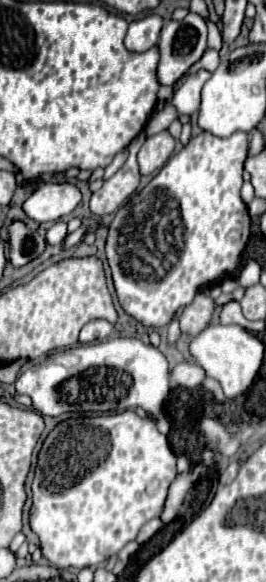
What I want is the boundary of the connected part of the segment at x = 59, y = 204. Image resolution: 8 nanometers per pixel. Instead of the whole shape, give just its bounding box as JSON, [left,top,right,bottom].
[22,183,82,221]

